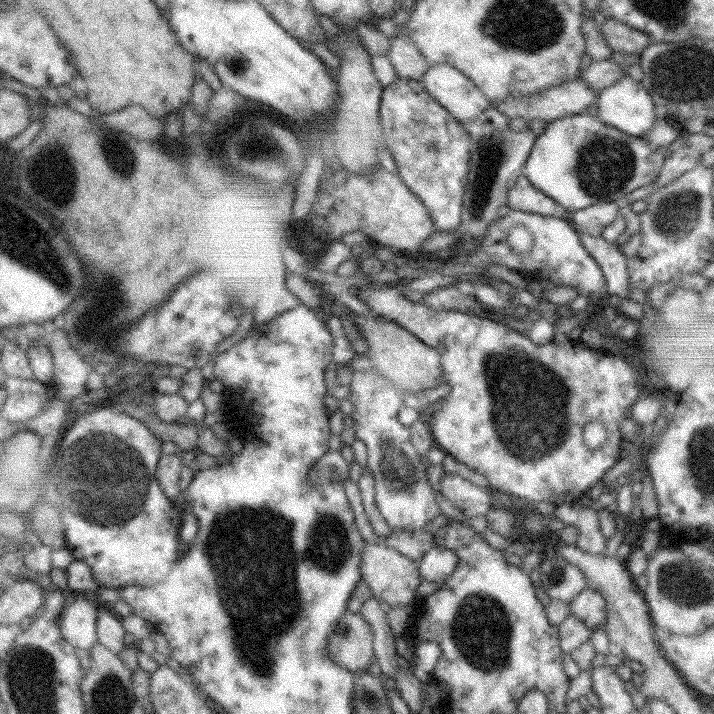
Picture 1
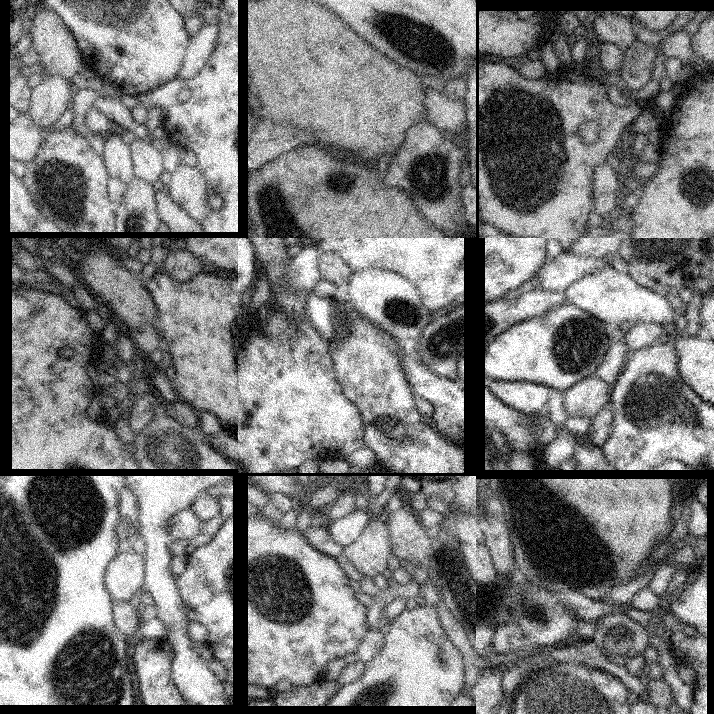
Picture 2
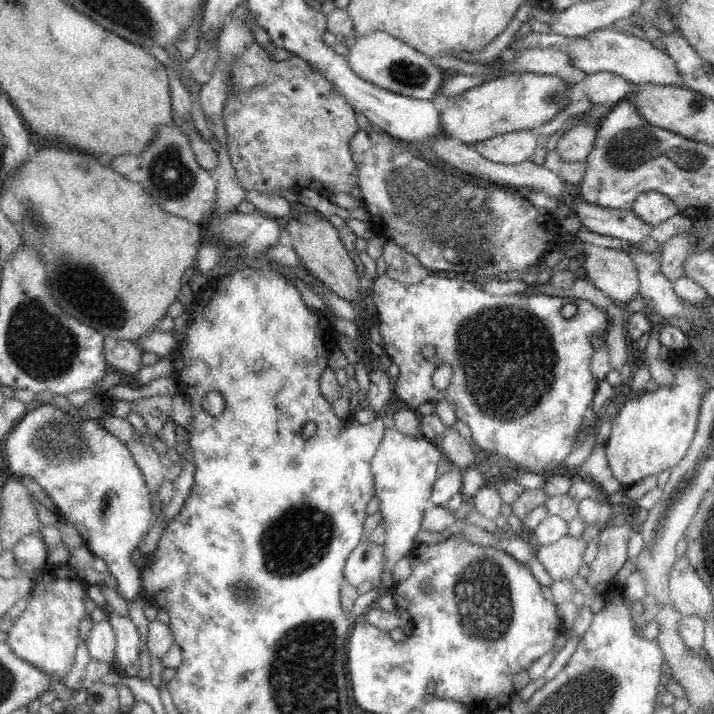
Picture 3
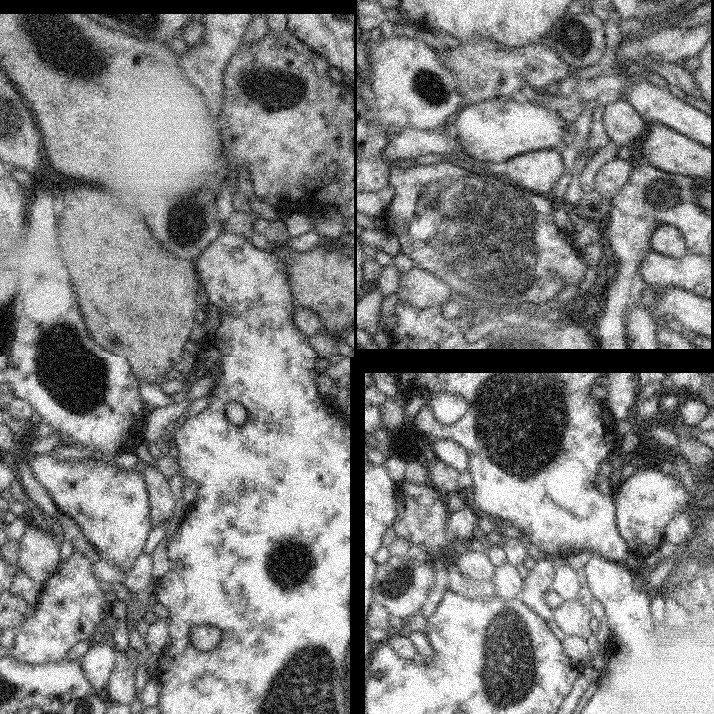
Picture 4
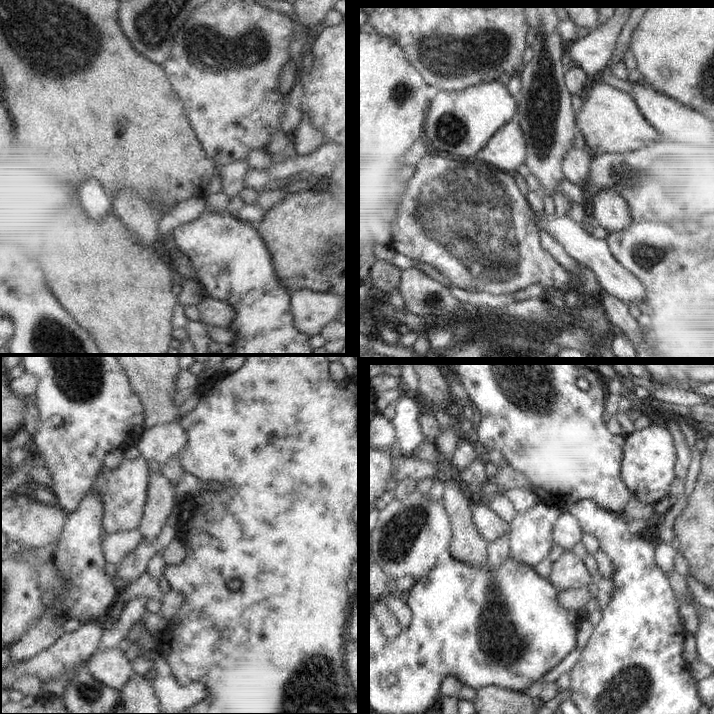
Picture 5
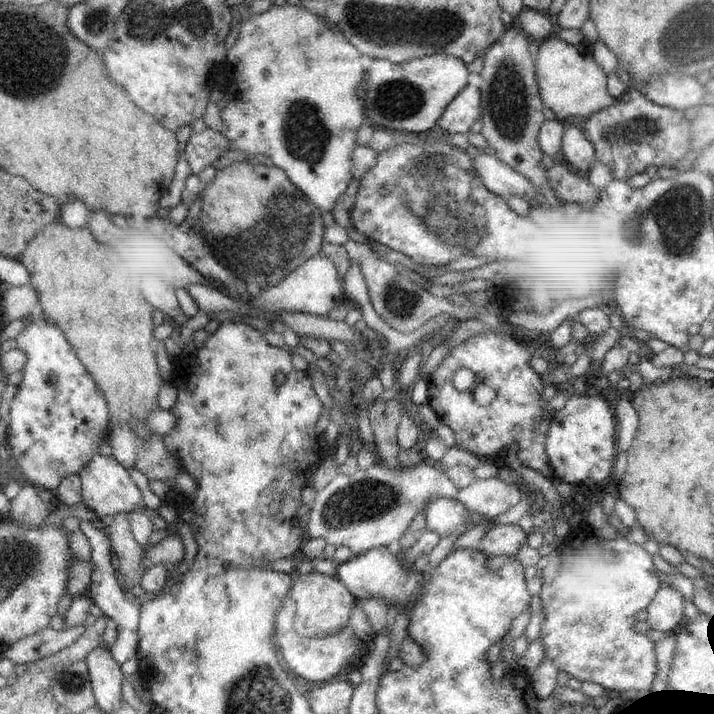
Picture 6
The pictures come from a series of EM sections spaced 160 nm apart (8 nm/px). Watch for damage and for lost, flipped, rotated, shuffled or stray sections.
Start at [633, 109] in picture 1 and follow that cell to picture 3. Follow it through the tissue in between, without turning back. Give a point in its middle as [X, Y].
[603, 51]

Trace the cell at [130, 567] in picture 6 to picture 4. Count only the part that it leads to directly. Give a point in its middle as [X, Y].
[162, 500]

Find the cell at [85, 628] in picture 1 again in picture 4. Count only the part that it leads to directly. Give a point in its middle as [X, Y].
[99, 661]

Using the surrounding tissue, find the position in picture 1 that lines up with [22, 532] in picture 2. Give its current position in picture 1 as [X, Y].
[270, 577]

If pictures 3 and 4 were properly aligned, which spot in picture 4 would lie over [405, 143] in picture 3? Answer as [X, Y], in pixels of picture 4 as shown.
[433, 149]

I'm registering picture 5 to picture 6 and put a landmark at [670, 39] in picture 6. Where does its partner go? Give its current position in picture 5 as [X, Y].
[698, 81]

